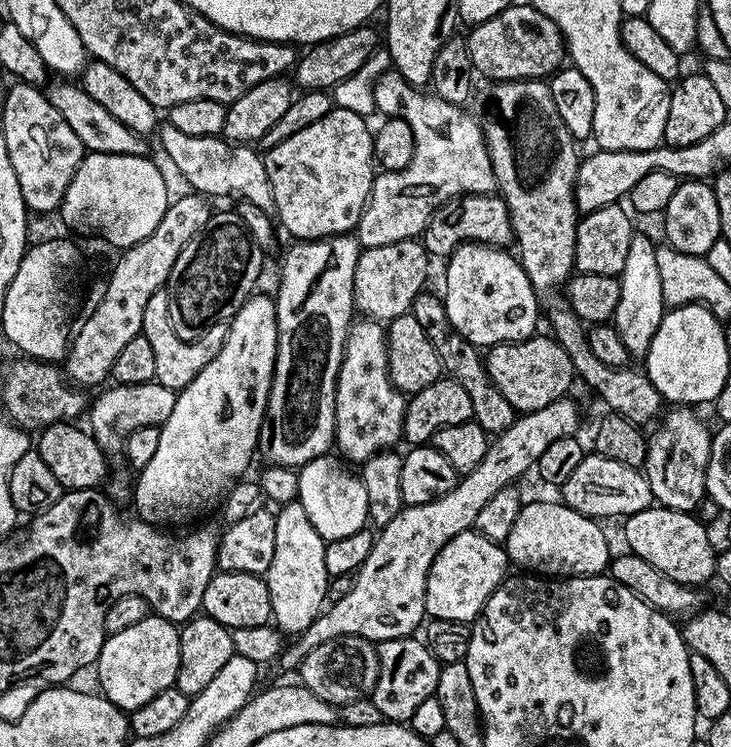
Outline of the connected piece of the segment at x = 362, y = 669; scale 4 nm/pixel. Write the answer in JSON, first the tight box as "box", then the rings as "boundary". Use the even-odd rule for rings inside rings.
{"box":[298,636,378,706],"boundary":[[[343,636],[322,642],[322,646],[314,646],[314,650],[310,650],[310,654],[301,660],[298,675],[299,683],[314,690],[314,694],[318,694],[318,698],[327,704],[339,706],[371,697],[378,678],[376,644],[361,636]]]}

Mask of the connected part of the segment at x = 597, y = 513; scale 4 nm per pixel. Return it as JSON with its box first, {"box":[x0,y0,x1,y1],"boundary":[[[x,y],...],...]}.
{"box":[559,454,653,518],"boundary":[[[585,454],[582,462],[570,473],[570,478],[559,485],[563,503],[578,510],[584,516],[601,518],[600,516],[620,516],[627,518],[653,507],[652,491],[648,485],[648,477],[638,468],[631,468],[622,462],[614,462],[614,458],[606,458],[599,454]]]}

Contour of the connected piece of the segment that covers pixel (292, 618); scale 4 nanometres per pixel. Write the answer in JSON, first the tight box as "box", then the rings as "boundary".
{"box":[266,502,328,634],"boundary":[[[298,502],[285,504],[275,513],[274,558],[270,562],[266,579],[272,603],[272,620],[281,633],[299,634],[312,625],[325,611],[328,581],[325,539],[314,530],[306,510]]]}

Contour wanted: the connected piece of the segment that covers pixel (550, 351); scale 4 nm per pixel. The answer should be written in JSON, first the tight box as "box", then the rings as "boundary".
{"box":[484,334,574,414],"boundary":[[[533,334],[526,340],[515,340],[509,344],[494,344],[484,356],[484,368],[490,374],[494,386],[514,406],[517,414],[542,410],[550,402],[569,395],[568,387],[574,381],[570,354],[551,335]]]}

